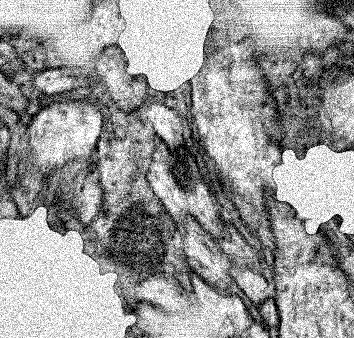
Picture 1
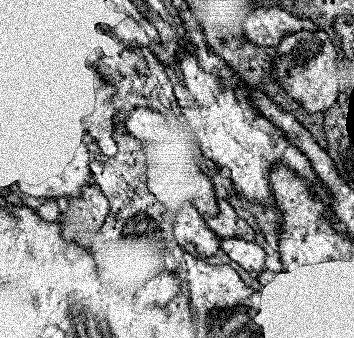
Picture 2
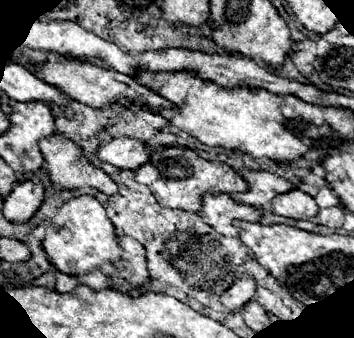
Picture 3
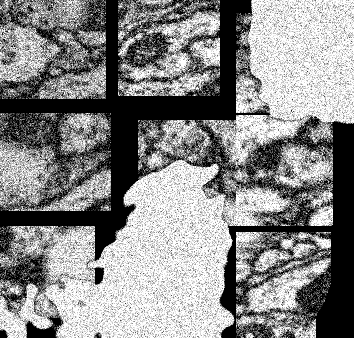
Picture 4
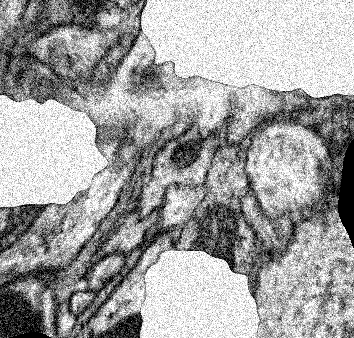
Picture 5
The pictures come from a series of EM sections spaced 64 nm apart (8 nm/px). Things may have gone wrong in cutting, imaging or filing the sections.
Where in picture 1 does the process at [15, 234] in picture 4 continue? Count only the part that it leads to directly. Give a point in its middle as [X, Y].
[350, 76]

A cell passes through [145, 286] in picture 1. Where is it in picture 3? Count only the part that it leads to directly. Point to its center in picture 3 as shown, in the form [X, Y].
[238, 295]

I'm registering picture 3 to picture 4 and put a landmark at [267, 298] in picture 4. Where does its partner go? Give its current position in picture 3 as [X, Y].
[255, 242]

